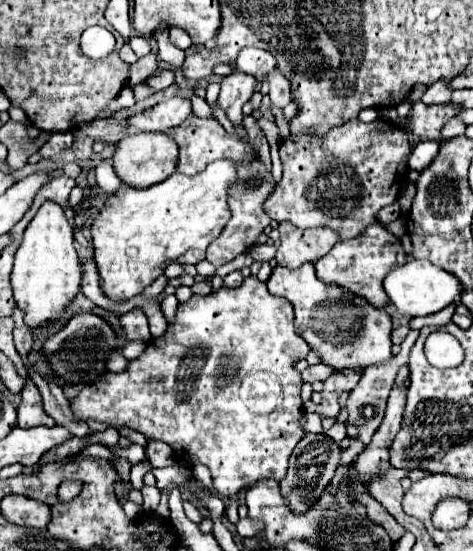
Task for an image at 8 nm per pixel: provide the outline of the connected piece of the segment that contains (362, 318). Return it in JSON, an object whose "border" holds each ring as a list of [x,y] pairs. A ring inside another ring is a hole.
{"border":[[[306,262],[298,270],[276,266],[268,278],[268,290],[274,296],[286,298],[296,316],[296,332],[308,342],[310,348],[318,350],[322,364],[342,370],[346,366],[366,368],[370,364],[386,362],[392,358],[392,322],[384,308],[370,306],[362,296],[338,288],[336,284],[324,284],[316,278],[314,264]]]}

